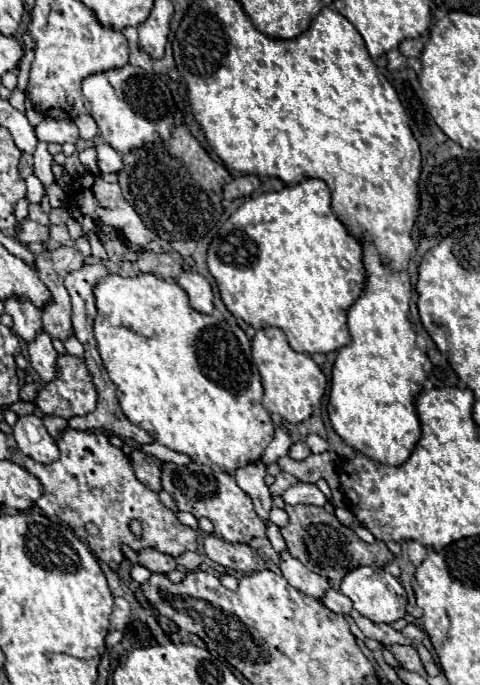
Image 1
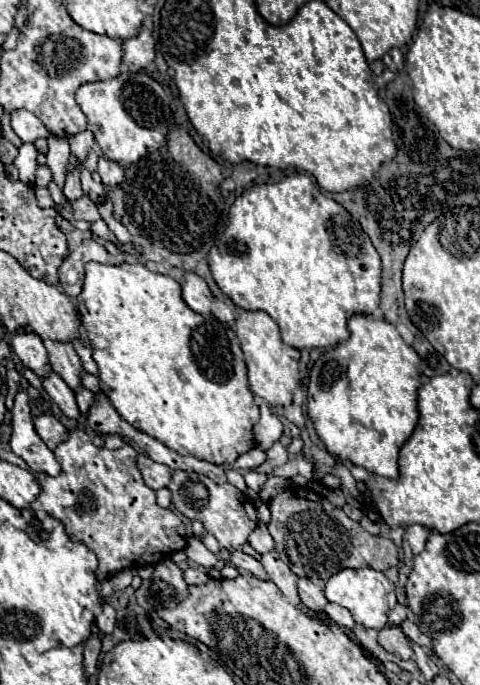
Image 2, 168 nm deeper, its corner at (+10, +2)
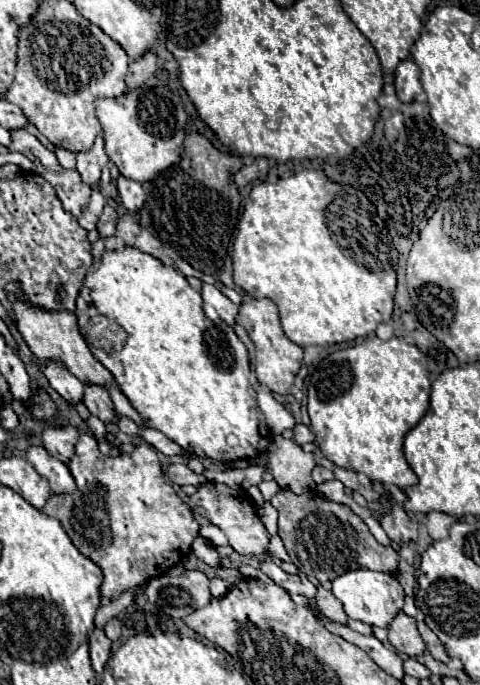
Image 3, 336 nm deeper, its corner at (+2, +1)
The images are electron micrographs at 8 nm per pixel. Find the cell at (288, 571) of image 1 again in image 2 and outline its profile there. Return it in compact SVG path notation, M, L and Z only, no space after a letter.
M299 578L299 596L307 608L313 612L325 612L325 606L329 604L323 590L315 586L309 578Z

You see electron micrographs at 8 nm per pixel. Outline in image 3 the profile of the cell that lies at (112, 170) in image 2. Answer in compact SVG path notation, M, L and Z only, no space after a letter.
M119 175L115 179L115 187L117 187L121 201L129 213L135 213L137 209L141 209L141 203L145 203L145 191L137 181Z

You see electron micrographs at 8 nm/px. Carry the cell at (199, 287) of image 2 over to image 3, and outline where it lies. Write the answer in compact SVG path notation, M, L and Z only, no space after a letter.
M203 283L201 297L203 297L203 311L211 321L221 319L221 321L225 321L229 325L235 325L237 307L215 285Z

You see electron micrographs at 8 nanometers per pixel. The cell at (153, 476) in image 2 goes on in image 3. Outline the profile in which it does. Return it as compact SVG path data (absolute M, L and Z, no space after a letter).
M171 463L165 473L167 473L169 481L175 483L175 485L199 485L199 483L207 481L205 473L197 475L187 465L183 465L183 463Z

